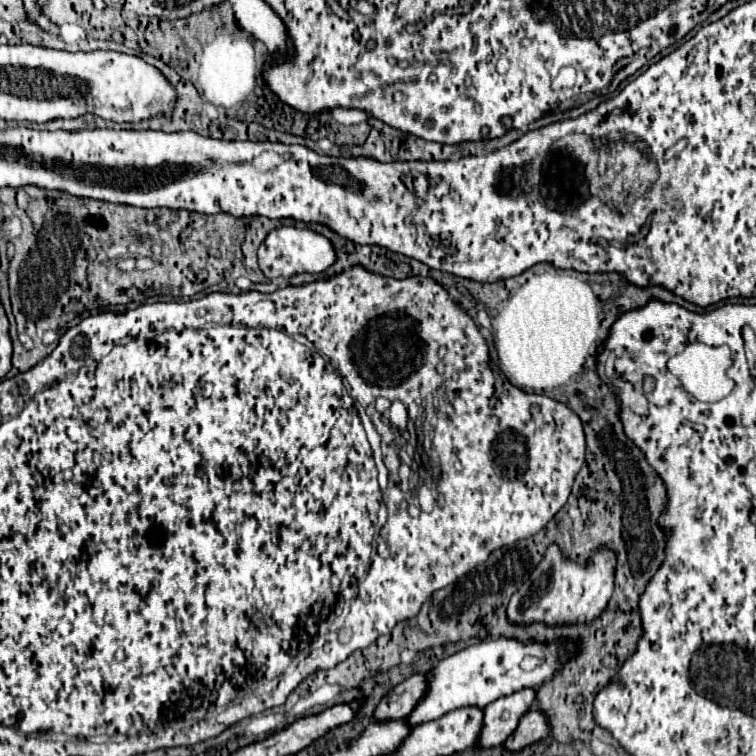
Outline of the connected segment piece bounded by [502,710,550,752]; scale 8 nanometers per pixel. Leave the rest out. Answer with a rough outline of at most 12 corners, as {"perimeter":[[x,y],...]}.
{"perimeter":[[528,710],[502,746],[510,752],[546,738],[550,724]]}

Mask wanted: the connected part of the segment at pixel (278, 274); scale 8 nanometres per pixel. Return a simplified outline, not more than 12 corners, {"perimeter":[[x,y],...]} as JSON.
{"perimeter":[[276,228],[258,250],[268,280],[320,274],[332,242],[310,228]]}

